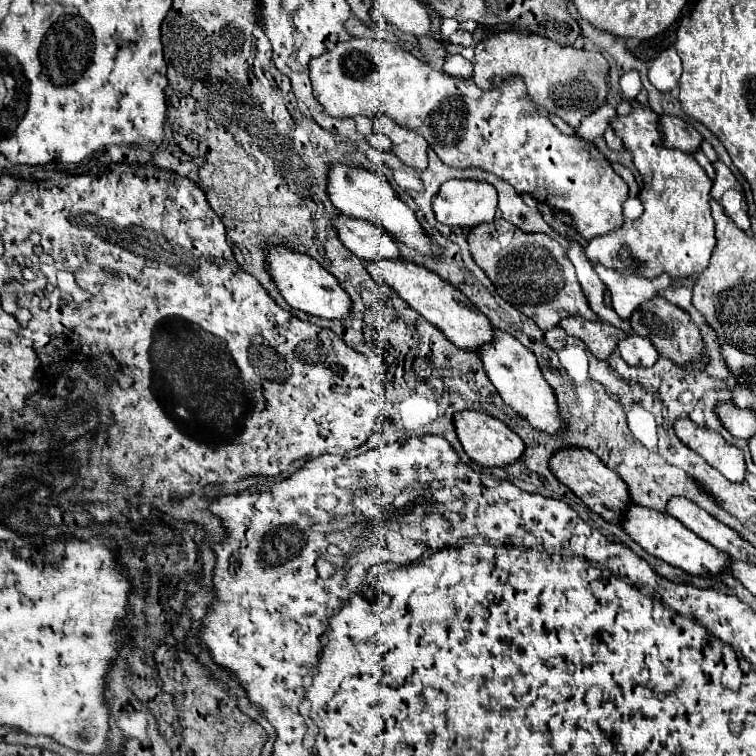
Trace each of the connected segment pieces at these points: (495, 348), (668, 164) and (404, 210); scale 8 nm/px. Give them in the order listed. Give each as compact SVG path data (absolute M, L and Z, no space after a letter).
M494 327L494 339L490 343L484 343L478 347L478 357L482 359L486 375L490 377L492 385L498 389L498 393L506 405L510 405L522 417L526 417L534 429L546 431L548 435L562 433L564 421L558 415L556 395L554 395L552 387L546 383L546 379L542 377L542 371L536 363L536 357L528 347L524 347L508 331Z
M632 101L630 105L632 111L628 115L616 115L608 125L632 153L632 161L644 177L644 189L640 191L644 215L638 221L624 221L622 227L602 237L594 237L584 247L584 255L592 265L630 273L632 265L620 259L622 247L628 247L636 261L632 271L646 279L660 277L662 273L668 273L670 279L684 279L692 273L702 273L708 267L716 245L714 221L708 205L712 181L692 155L674 151L662 143L660 115L638 101Z
M332 163L328 167L328 195L334 207L344 215L354 215L354 219L366 219L374 225L382 225L394 239L406 243L408 247L422 251L422 253L434 253L436 247L432 245L432 239L424 233L422 225L416 221L414 211L398 199L392 185L378 173L364 169L364 167L350 167L342 163Z

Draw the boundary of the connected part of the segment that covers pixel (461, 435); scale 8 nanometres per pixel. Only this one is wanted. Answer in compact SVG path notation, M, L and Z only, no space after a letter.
M464 409L452 415L454 419L454 427L456 427L456 435L466 451L466 455L476 461L478 465L484 467L504 467L508 463L512 463L514 459L522 457L524 451L524 443L522 439L500 419L490 417L488 413L482 411L472 411L472 409Z

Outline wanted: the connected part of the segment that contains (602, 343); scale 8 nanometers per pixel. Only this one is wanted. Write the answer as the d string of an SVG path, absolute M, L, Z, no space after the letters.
M566 317L560 321L560 327L578 339L582 339L590 353L598 359L608 359L616 345L626 337L626 333L602 319L588 321L584 317Z

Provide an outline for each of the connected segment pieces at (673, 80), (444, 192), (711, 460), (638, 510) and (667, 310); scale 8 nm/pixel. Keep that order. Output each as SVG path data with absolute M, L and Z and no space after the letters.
M674 47L662 51L652 61L652 67L650 67L650 73L648 73L650 83L658 91L664 91L664 93L670 93L678 87L680 75L682 75L682 63L680 63L680 57L678 57Z
M450 179L442 183L440 191L434 197L432 203L436 221L442 225L454 225L454 227L476 227L480 223L492 223L496 213L496 191L492 185L484 181L472 181L472 179Z
M688 417L676 421L676 435L682 443L688 443L692 451L696 451L708 465L718 469L726 479L742 483L746 475L744 455L738 447L728 445L724 437L706 427L698 427Z
M630 501L628 507L622 511L622 523L620 525L650 555L654 555L654 557L658 557L658 559L662 559L666 563L672 563L672 565L684 569L686 573L692 573L692 575L708 575L708 573L716 575L716 573L722 571L722 567L730 565L730 557L726 553L718 551L716 547L712 547L710 543L700 539L696 533L682 527L682 523L678 523L678 519L674 519L672 515L660 513L656 509L638 505L634 501Z
M656 295L650 301L636 307L630 317L630 325L632 325L634 333L648 337L658 347L662 357L672 359L680 367L688 367L692 361L696 361L702 355L702 337L700 337L698 327L692 323L690 315L686 311L682 311L674 303L666 301L664 297Z

